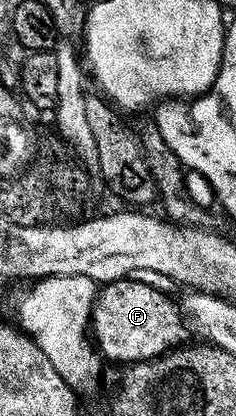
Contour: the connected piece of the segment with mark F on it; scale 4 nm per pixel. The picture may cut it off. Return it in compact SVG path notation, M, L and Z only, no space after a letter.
M133 276L120 278L98 289L93 302L91 338L102 359L109 361L110 358L120 364L146 362L168 350L178 349L191 334L180 305L172 302L163 291L137 280Z

